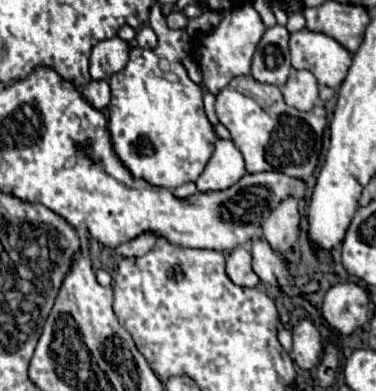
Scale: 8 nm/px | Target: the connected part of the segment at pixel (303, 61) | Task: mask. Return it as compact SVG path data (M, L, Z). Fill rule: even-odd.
M300 30L290 36L290 52L292 52L292 66L296 70L310 70L320 86L330 86L334 90L342 84L348 72L348 64L352 64L350 52L340 42L336 42L326 34L318 34L310 30Z

